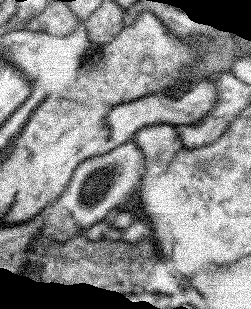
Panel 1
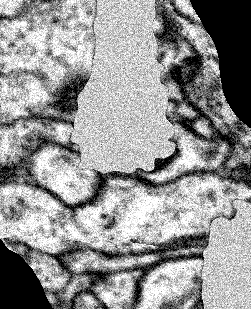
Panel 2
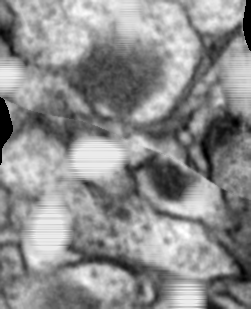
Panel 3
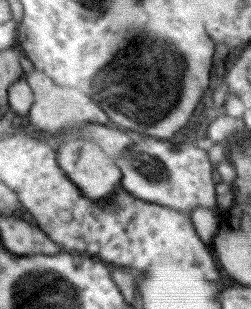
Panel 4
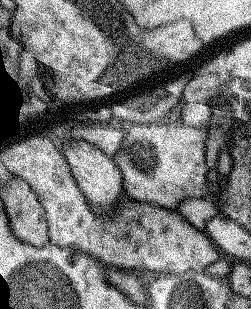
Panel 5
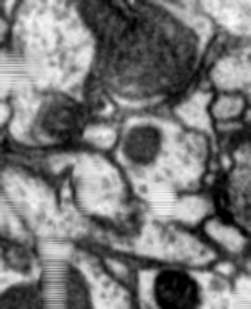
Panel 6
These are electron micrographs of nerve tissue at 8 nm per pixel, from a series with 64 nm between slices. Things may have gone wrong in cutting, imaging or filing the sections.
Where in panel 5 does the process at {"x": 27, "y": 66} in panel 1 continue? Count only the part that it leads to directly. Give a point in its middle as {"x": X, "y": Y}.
{"x": 28, "y": 221}

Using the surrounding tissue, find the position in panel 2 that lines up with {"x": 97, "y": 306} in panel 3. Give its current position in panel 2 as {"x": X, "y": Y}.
{"x": 183, "y": 303}

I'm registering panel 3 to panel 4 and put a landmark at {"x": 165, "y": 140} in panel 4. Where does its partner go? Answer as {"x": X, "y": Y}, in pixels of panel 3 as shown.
{"x": 144, "y": 127}

